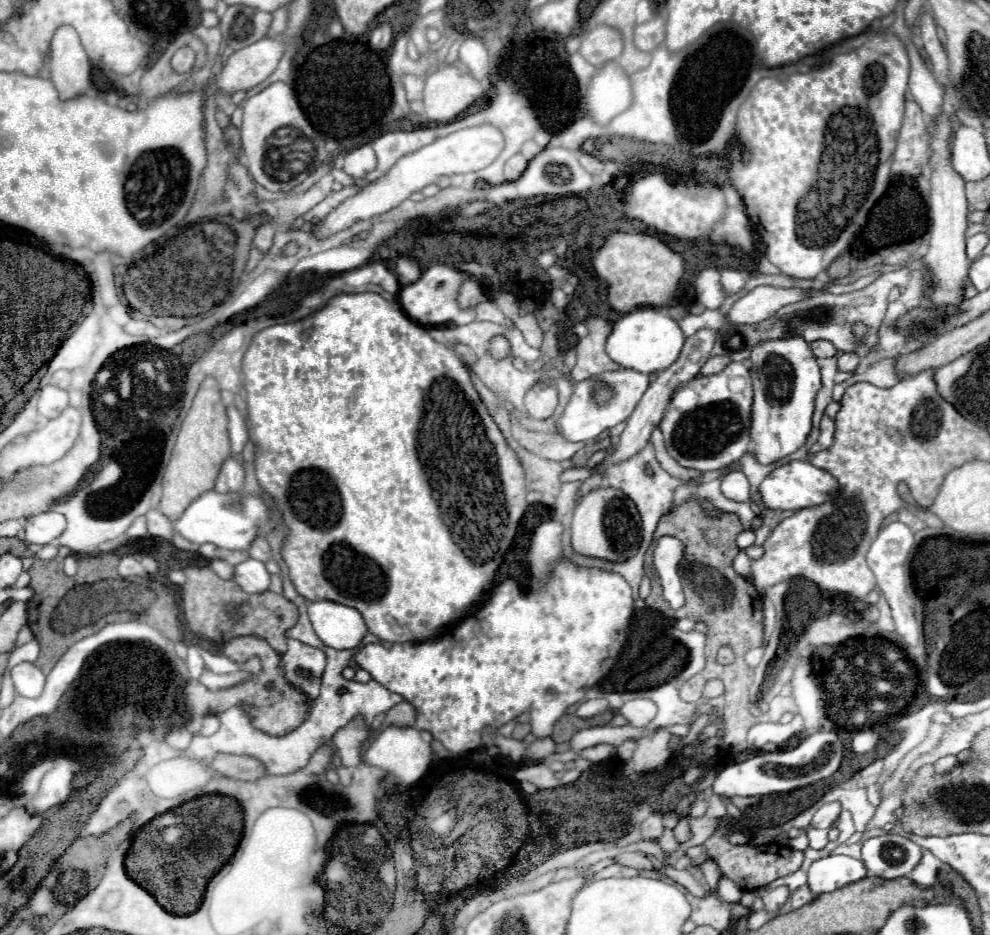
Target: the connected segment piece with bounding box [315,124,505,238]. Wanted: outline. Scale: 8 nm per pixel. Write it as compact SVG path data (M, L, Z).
M479 124L473 128L465 128L465 130L457 130L445 138L435 140L433 144L421 148L415 154L403 156L395 168L391 168L385 176L381 176L379 180L371 182L369 186L365 186L359 194L355 194L353 198L345 200L343 204L339 204L321 224L319 230L315 230L315 234L319 238L335 234L347 226L351 226L357 220L367 220L373 216L379 216L391 208L395 208L397 204L401 204L403 200L407 200L413 192L419 192L421 188L433 184L439 176L445 174L465 174L465 172L475 172L481 170L485 166L489 166L505 148L505 138L501 134L501 130L493 124Z

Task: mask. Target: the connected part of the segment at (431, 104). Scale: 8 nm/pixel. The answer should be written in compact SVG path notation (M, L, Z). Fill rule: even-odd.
M445 66L425 80L425 114L431 122L451 122L483 94L485 88L469 72L457 66Z

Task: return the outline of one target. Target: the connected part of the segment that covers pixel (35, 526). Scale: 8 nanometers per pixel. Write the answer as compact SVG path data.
M41 512L25 520L25 540L33 544L51 544L65 530L65 516L59 512Z

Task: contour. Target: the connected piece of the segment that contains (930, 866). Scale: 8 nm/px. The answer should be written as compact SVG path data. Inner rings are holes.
M925 852L921 862L917 864L917 868L909 874L909 878L921 888L933 888L933 886L937 886L937 872L941 866L943 864L931 852Z

